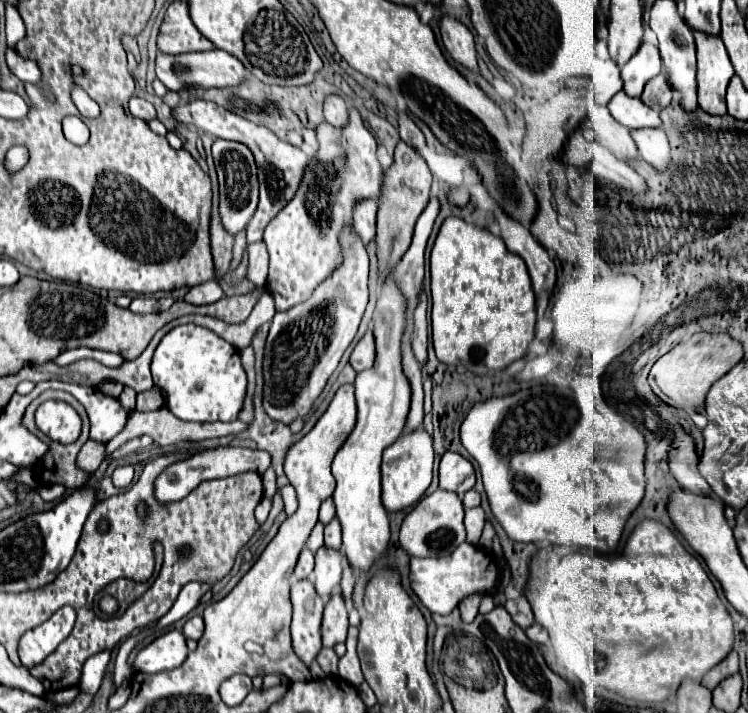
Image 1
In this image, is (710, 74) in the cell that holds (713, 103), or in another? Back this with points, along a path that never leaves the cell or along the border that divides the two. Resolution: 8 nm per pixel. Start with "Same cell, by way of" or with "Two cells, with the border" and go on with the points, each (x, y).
Same cell, by way of (712, 89)

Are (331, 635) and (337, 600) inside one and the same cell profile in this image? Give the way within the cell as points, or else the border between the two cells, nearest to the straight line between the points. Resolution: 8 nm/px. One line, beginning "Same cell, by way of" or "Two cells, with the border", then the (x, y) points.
Same cell, by way of (342, 619)

